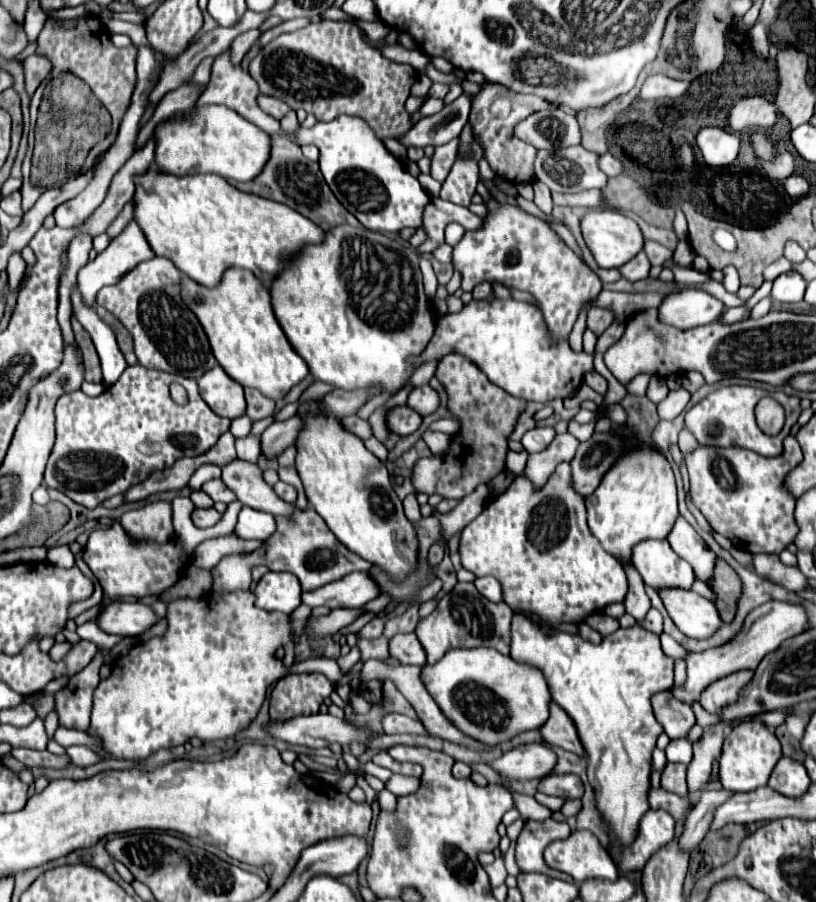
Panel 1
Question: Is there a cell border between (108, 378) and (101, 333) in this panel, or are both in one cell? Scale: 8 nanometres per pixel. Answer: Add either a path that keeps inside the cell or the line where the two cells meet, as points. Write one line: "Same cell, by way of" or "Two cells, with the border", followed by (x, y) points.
Same cell, by way of (108, 356)

